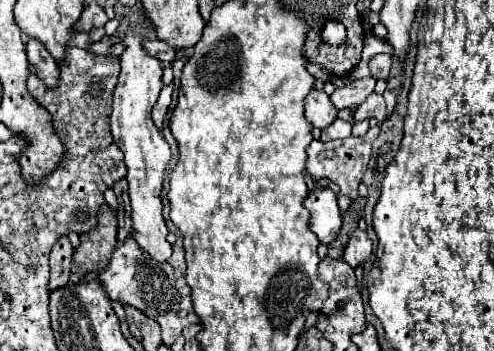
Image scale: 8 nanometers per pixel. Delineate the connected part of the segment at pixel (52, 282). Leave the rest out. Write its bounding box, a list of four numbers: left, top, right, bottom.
[49,237,73,289]

